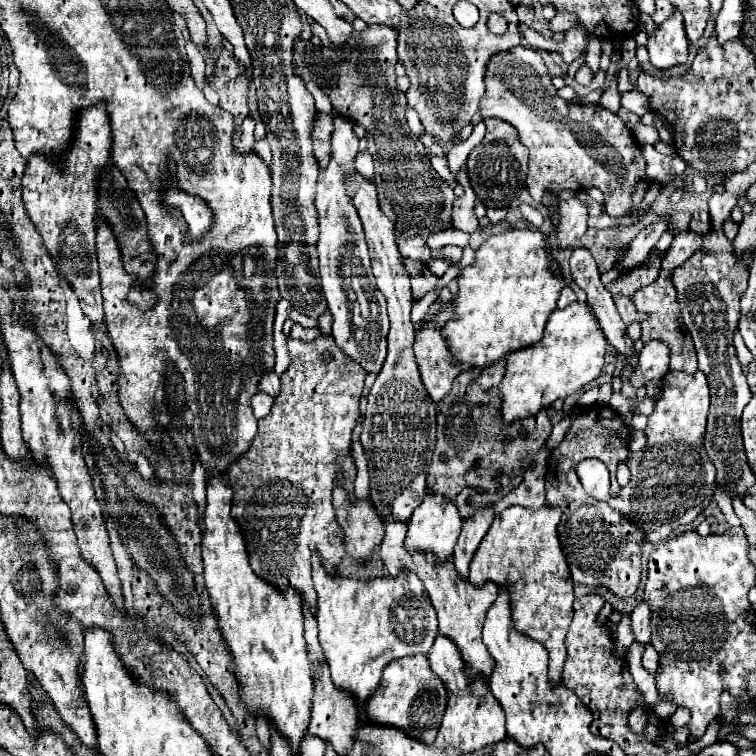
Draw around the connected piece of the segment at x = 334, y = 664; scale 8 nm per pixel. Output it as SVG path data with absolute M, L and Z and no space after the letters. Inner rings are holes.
M319 557L313 561L313 583L315 591L319 595L319 643L325 651L329 669L331 669L331 681L339 691L347 691L353 695L355 703L365 703L373 691L379 687L383 669L395 661L403 659L415 653L429 653L429 649L435 643L437 637L437 621L435 621L435 609L431 609L431 601L427 601L427 593L423 593L423 583L419 577L413 577L407 573L407 577L381 577L371 581L355 581L355 579L341 579L341 577L329 577L319 565Z

